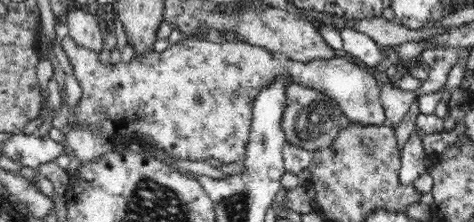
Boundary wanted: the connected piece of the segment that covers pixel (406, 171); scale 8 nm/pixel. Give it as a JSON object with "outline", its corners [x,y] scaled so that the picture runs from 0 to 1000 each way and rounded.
{"outline":[[[878,581],[867,599],[863,631],[852,653],[850,685],[844,707],[844,770],[842,770],[842,829],[846,838],[861,838],[871,829],[871,815],[880,806],[892,779],[901,779],[905,761],[897,748],[897,707],[909,703],[899,698],[897,667],[892,662],[890,608]]]}

